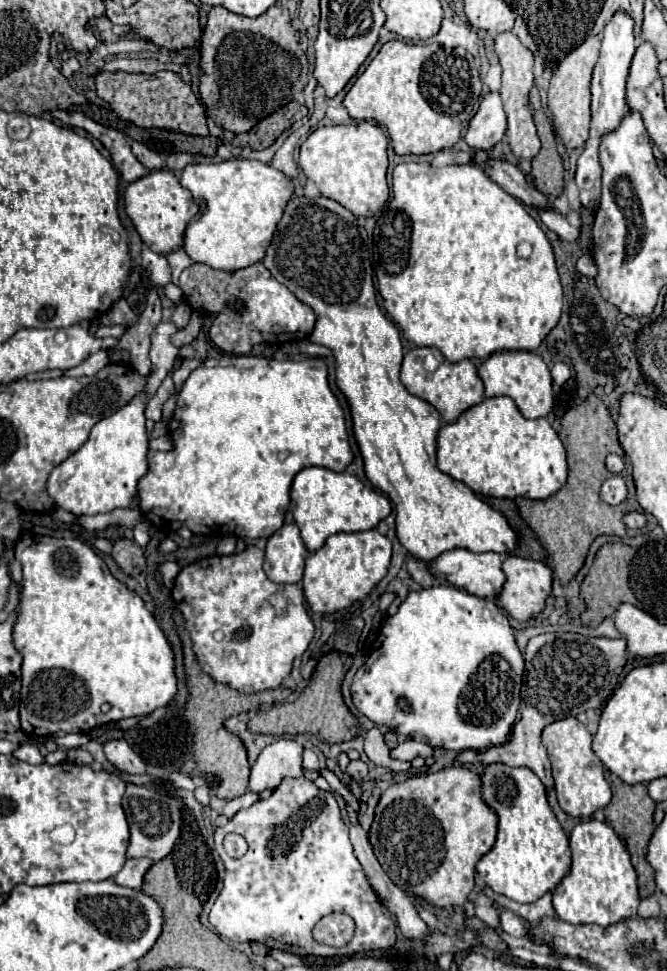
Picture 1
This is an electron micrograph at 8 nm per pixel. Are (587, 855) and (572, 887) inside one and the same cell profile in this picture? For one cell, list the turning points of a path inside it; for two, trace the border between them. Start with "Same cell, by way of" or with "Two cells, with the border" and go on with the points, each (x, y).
Same cell, by way of (576, 871)

